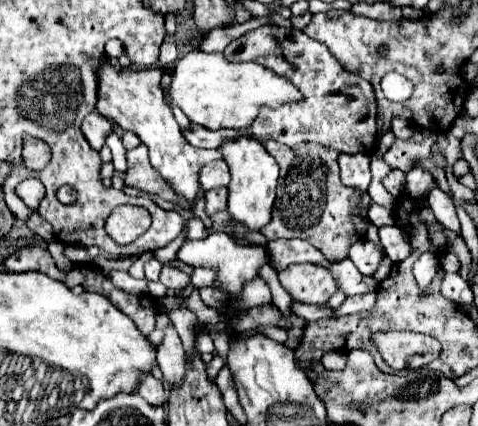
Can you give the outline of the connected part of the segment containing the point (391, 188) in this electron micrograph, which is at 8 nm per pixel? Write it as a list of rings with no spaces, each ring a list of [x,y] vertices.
[[[392,169],[391,173],[389,173],[381,183],[387,187],[387,191],[389,191],[393,197],[399,197],[399,195],[403,195],[401,192],[405,184],[405,174],[399,169]]]

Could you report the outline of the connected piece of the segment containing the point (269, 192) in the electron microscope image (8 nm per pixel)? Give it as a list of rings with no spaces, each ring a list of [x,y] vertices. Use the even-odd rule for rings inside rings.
[[[243,131],[237,141],[225,141],[221,145],[221,151],[231,169],[227,209],[233,217],[233,223],[241,223],[249,231],[261,231],[269,223],[273,203],[275,203],[275,189],[277,189],[277,179],[279,179],[277,161],[265,151],[261,141],[247,137]]]

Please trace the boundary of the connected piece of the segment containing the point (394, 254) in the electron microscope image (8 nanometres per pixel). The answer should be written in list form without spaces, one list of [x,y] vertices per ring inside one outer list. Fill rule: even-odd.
[[[395,225],[379,227],[379,241],[393,263],[403,261],[411,253],[409,238]]]

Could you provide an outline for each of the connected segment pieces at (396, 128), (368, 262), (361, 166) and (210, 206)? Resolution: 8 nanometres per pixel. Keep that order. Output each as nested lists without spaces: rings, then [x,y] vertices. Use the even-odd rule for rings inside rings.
[[[401,117],[393,119],[391,129],[393,129],[395,137],[399,137],[399,139],[409,139],[413,135],[413,125],[407,119],[401,119]]]
[[[361,239],[357,241],[351,251],[349,251],[349,259],[355,263],[355,267],[367,275],[367,277],[373,277],[373,273],[377,271],[381,259],[383,259],[383,249],[367,239]]]
[[[339,155],[337,163],[341,169],[341,181],[365,193],[371,183],[369,155]]]
[[[215,187],[213,191],[207,191],[205,195],[205,211],[207,215],[221,211],[227,207],[227,187]]]

